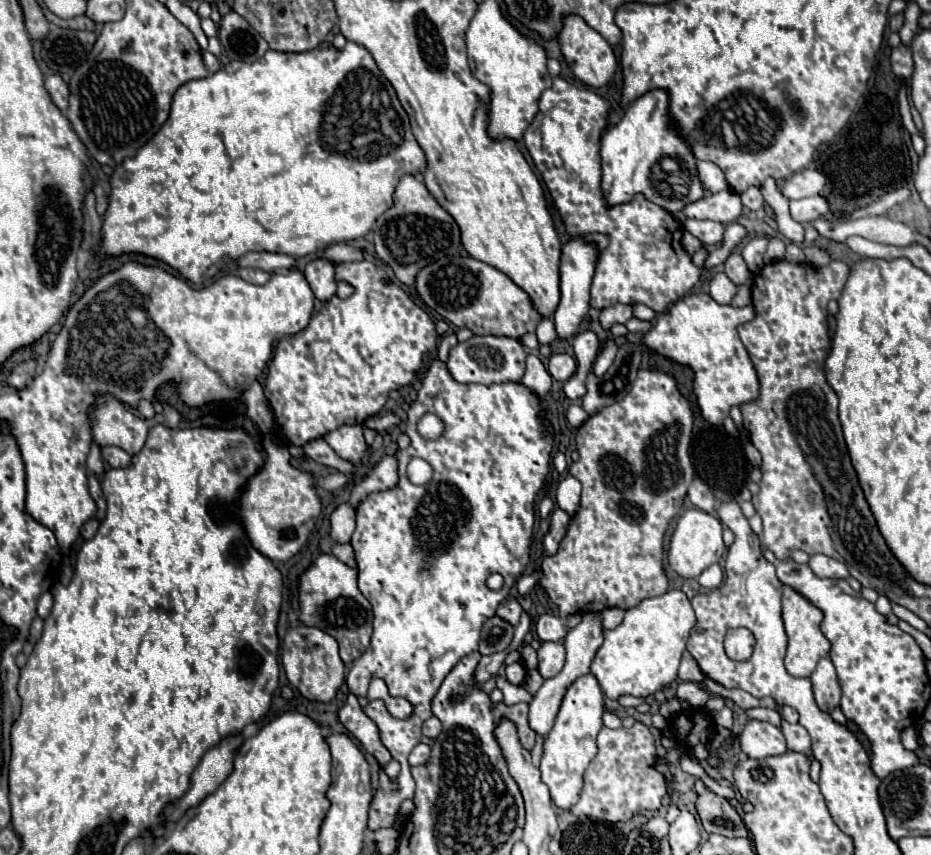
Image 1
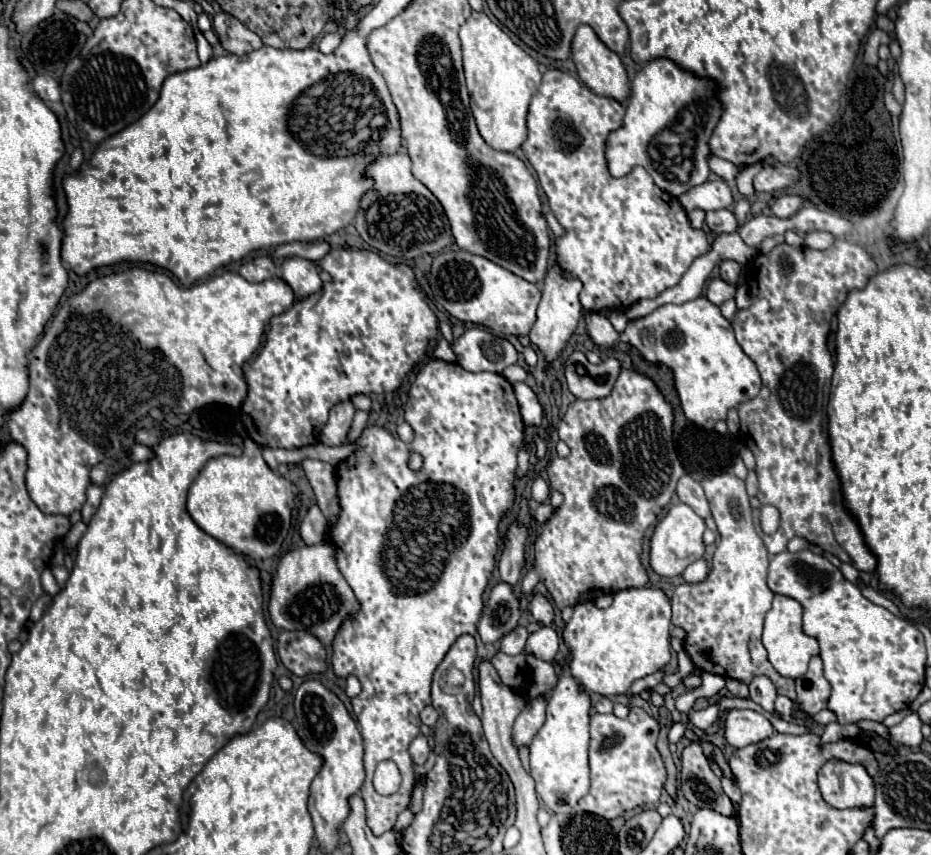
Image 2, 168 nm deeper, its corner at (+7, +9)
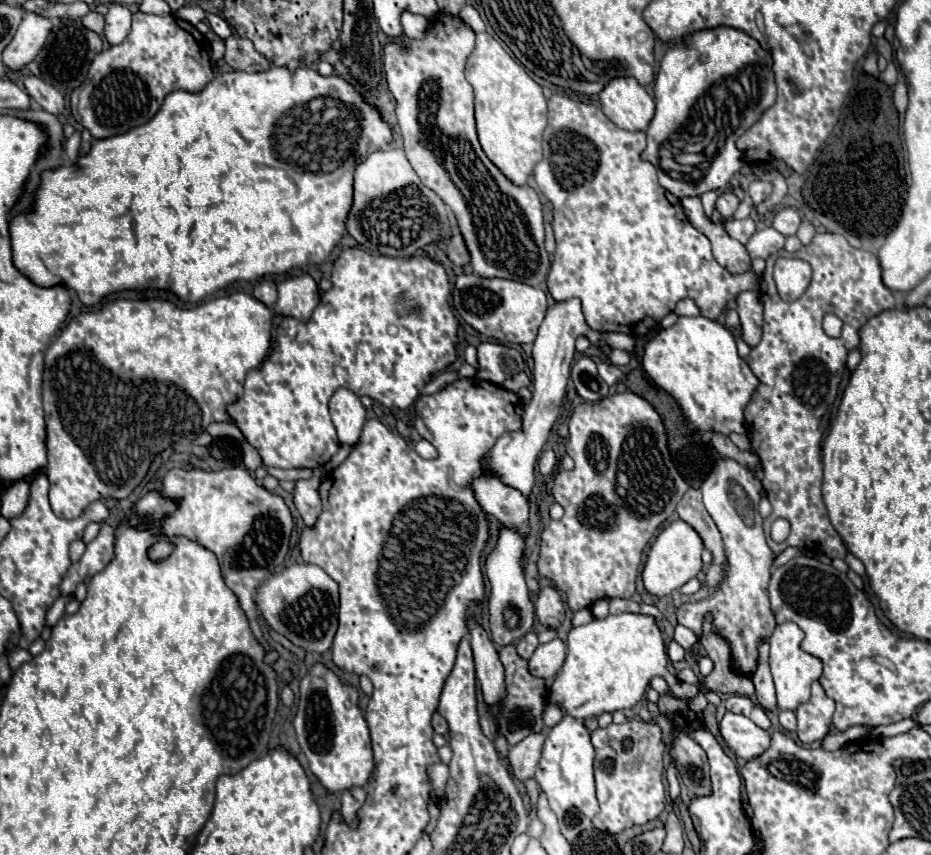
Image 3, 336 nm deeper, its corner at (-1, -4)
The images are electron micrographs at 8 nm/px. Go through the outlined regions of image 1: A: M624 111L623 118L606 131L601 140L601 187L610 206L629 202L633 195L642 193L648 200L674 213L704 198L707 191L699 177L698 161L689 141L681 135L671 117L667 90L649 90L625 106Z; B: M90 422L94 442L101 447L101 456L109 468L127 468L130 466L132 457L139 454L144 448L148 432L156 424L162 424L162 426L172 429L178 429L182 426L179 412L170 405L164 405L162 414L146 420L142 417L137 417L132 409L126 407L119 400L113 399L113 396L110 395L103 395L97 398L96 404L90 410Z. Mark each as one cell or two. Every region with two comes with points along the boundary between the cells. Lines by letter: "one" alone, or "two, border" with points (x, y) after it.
A: one
B: two, border (101, 447), (108, 445), (121, 447), (132, 456)

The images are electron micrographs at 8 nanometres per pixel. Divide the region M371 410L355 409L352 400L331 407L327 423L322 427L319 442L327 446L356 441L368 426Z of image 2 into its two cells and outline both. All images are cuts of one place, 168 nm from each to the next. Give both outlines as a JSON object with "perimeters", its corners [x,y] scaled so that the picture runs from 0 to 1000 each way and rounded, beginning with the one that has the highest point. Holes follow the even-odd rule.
{"perimeters":[[[[378,468],[356,476],[351,495],[345,502],[343,517],[351,522],[363,522],[373,517],[382,480]]],[[[382,480],[378,498],[374,508],[373,517],[382,516],[385,513],[385,510],[389,508],[389,504],[391,504],[392,499],[395,498],[395,488],[397,487],[397,483],[400,483],[398,480]]]]}

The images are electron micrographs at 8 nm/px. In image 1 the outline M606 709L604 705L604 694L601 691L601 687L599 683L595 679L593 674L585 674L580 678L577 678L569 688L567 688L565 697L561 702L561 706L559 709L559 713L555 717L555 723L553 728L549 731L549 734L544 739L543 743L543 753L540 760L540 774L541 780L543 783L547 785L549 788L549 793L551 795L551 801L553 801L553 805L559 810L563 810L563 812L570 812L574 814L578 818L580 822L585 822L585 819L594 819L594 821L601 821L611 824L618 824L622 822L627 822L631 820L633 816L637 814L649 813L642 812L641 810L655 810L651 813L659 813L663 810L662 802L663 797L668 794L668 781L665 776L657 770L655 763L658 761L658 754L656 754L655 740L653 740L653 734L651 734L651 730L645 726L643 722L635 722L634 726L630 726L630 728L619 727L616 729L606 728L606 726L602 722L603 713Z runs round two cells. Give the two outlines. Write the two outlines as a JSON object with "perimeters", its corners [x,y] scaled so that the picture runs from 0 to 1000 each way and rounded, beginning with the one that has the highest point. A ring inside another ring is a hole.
{"perimeters":[[[[628,788],[609,805],[594,851],[584,864],[579,896],[581,912],[590,922],[594,942],[607,951],[612,950],[623,933],[628,902],[642,880],[640,864],[649,849],[647,839],[650,829],[649,812],[643,799],[637,788]]],[[[682,844],[677,851],[665,850],[662,853],[647,849],[642,856],[640,870],[642,880],[636,891],[633,892],[627,906],[627,922],[623,933],[612,946],[623,961],[628,958],[638,958],[656,964],[664,964],[678,959],[684,952],[697,951],[689,947],[704,947],[699,951],[708,951],[712,947],[712,932],[718,929],[718,913],[714,908],[706,901],[704,892],[707,890],[705,882],[704,865],[699,854],[691,844]]]]}

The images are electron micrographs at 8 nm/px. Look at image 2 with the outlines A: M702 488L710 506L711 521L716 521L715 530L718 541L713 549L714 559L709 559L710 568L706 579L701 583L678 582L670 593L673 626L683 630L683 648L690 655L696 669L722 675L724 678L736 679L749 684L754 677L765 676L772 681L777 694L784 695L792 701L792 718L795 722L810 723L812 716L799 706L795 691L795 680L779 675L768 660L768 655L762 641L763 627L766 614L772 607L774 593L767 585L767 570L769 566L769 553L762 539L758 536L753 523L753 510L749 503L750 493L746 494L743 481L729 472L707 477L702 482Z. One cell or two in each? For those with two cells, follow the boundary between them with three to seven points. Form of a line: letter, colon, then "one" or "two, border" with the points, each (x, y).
A: one

